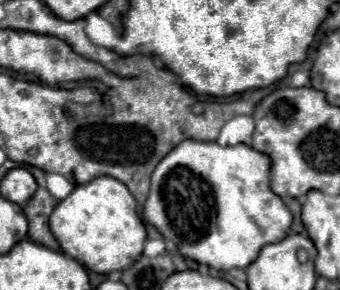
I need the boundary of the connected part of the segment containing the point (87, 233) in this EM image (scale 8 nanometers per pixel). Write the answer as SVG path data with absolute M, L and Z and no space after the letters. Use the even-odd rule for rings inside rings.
M106 175L76 185L74 191L56 205L49 225L62 251L96 273L126 269L142 255L146 241L146 227L136 213L136 201L128 187Z

